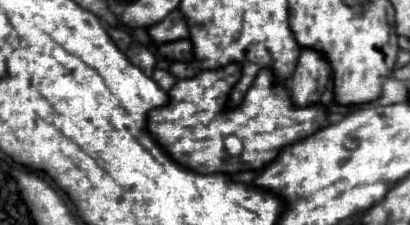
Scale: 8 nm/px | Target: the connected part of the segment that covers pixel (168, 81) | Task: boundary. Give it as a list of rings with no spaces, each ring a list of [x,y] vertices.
[[[155,69],[152,78],[164,91],[169,91],[176,83],[176,78],[167,70]]]

